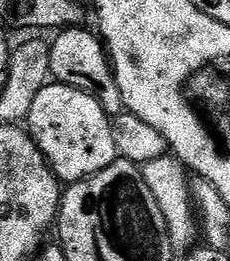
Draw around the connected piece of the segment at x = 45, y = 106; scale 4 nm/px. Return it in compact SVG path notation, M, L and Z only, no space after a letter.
M48 82L43 85L37 98L33 98L25 127L55 175L60 181L72 185L105 170L105 166L117 158L111 137L111 122L112 117L107 115L97 98L68 84Z

